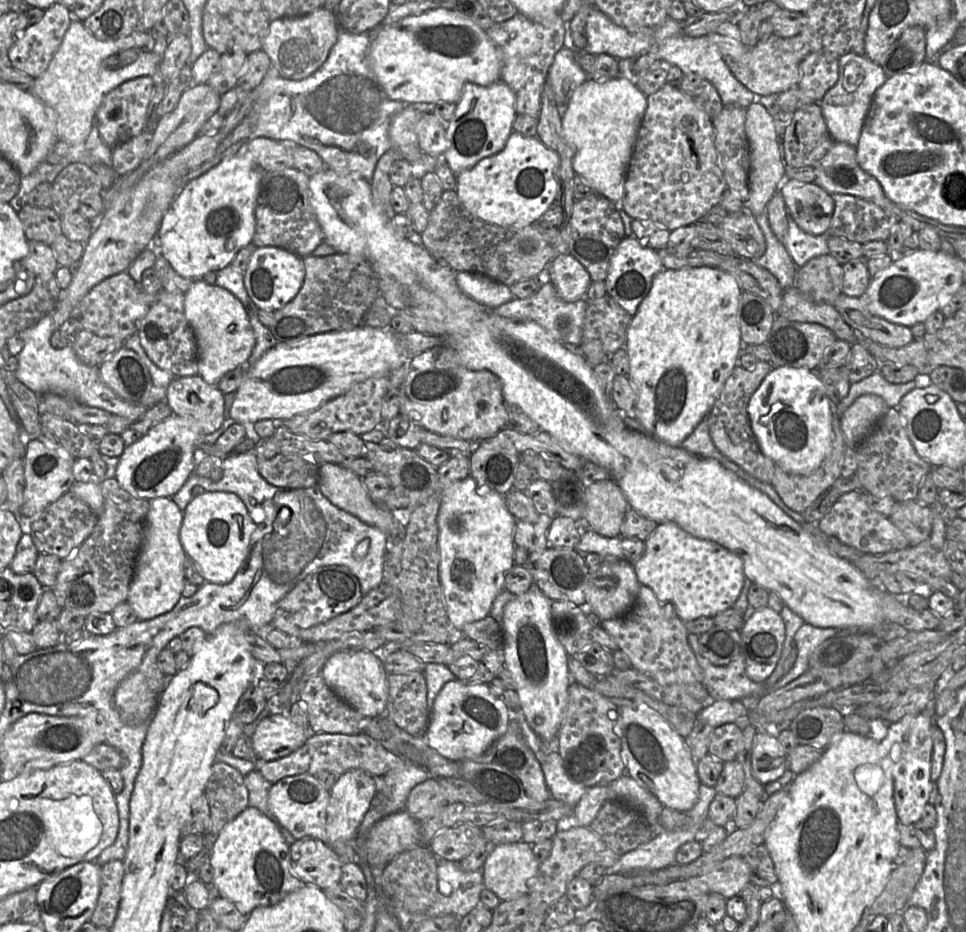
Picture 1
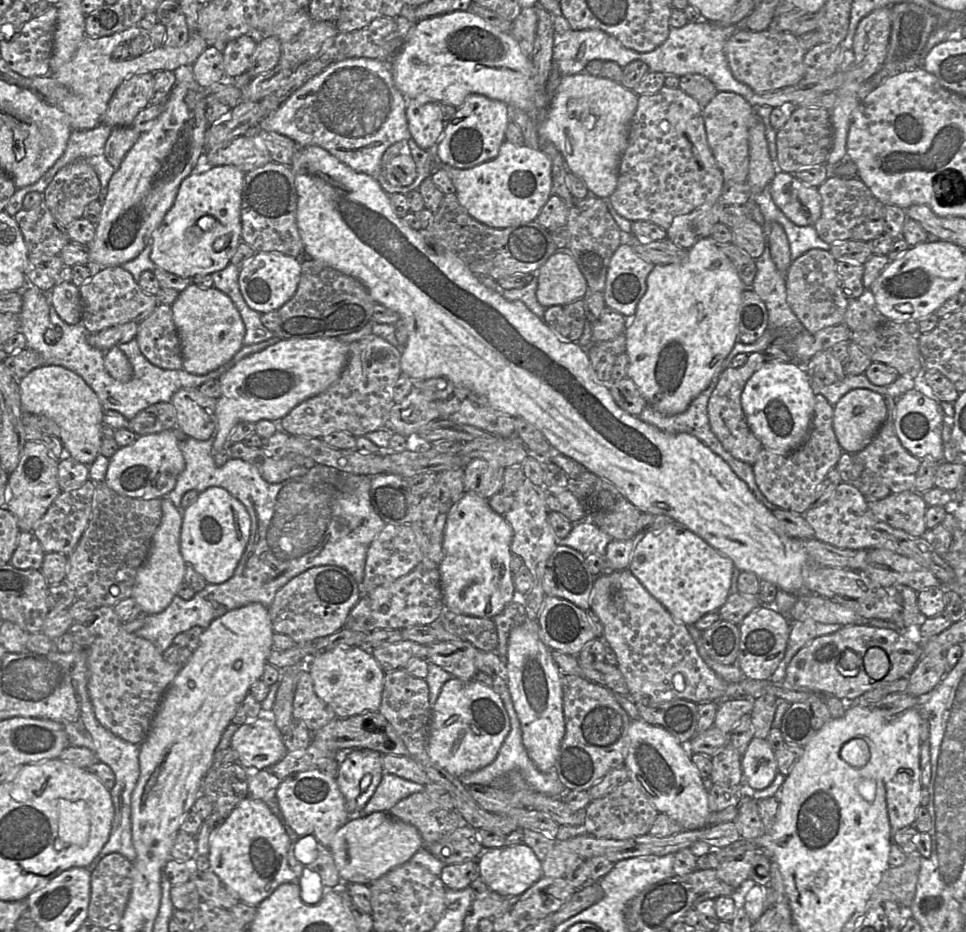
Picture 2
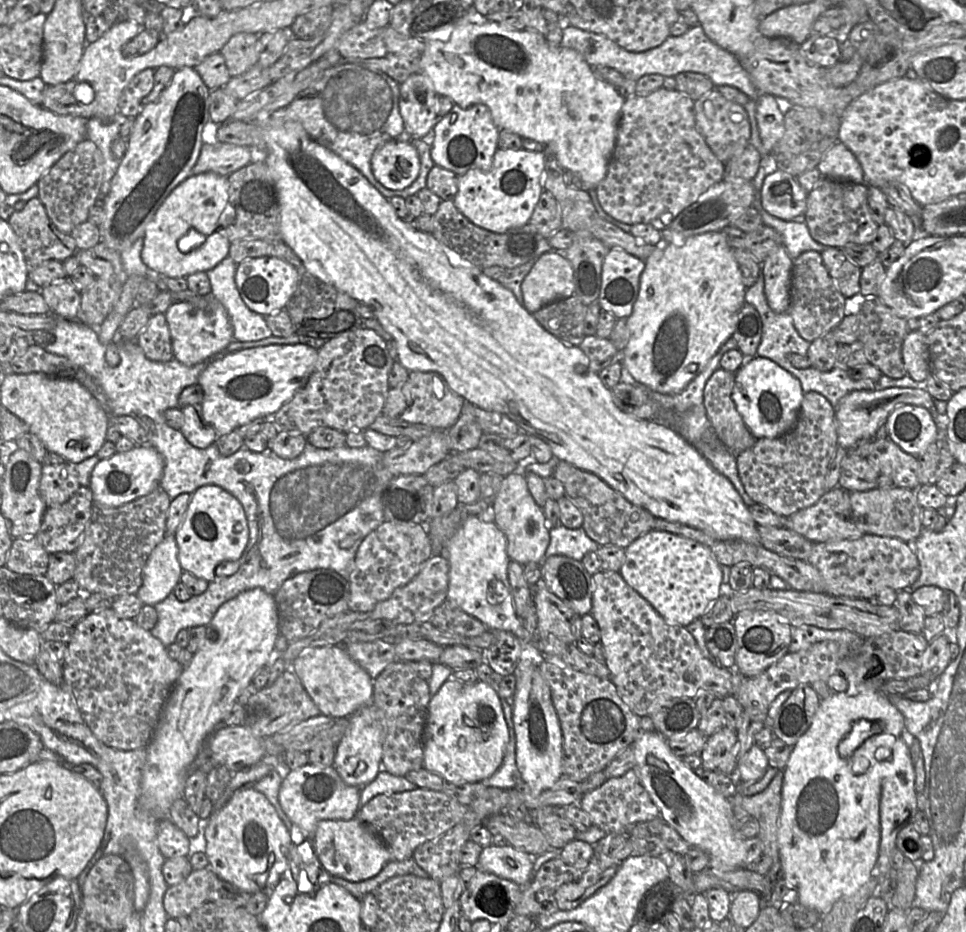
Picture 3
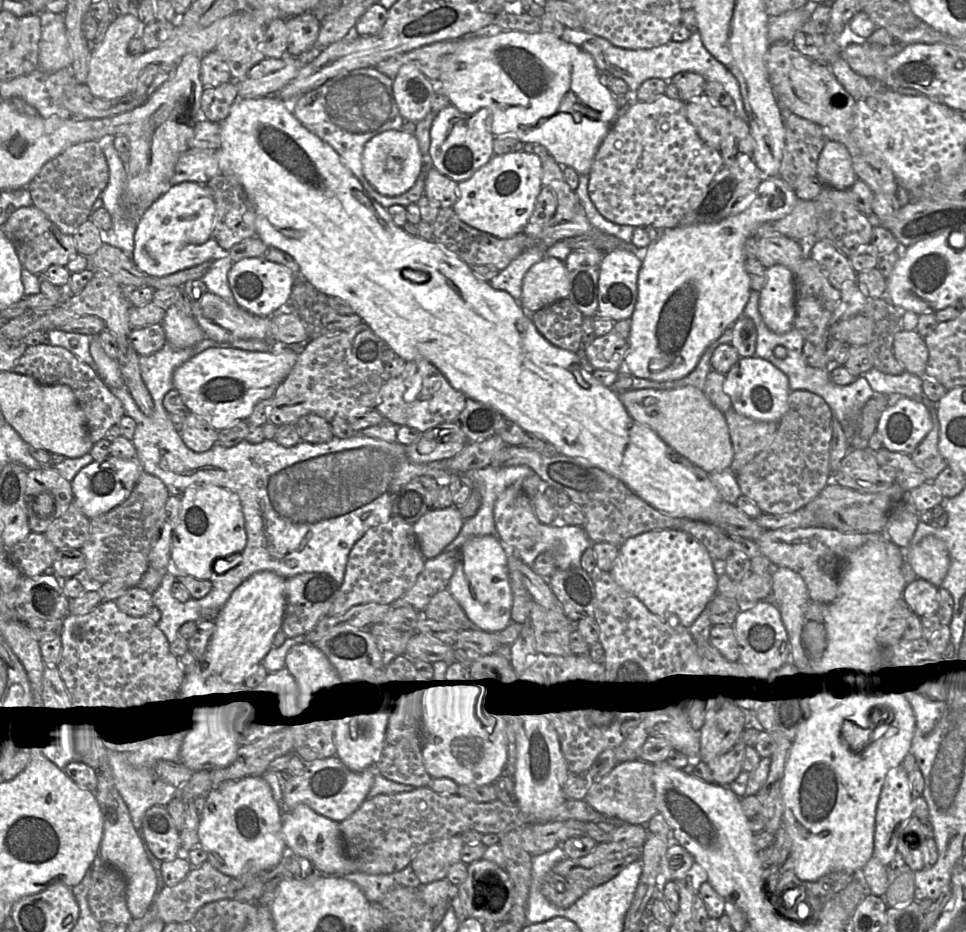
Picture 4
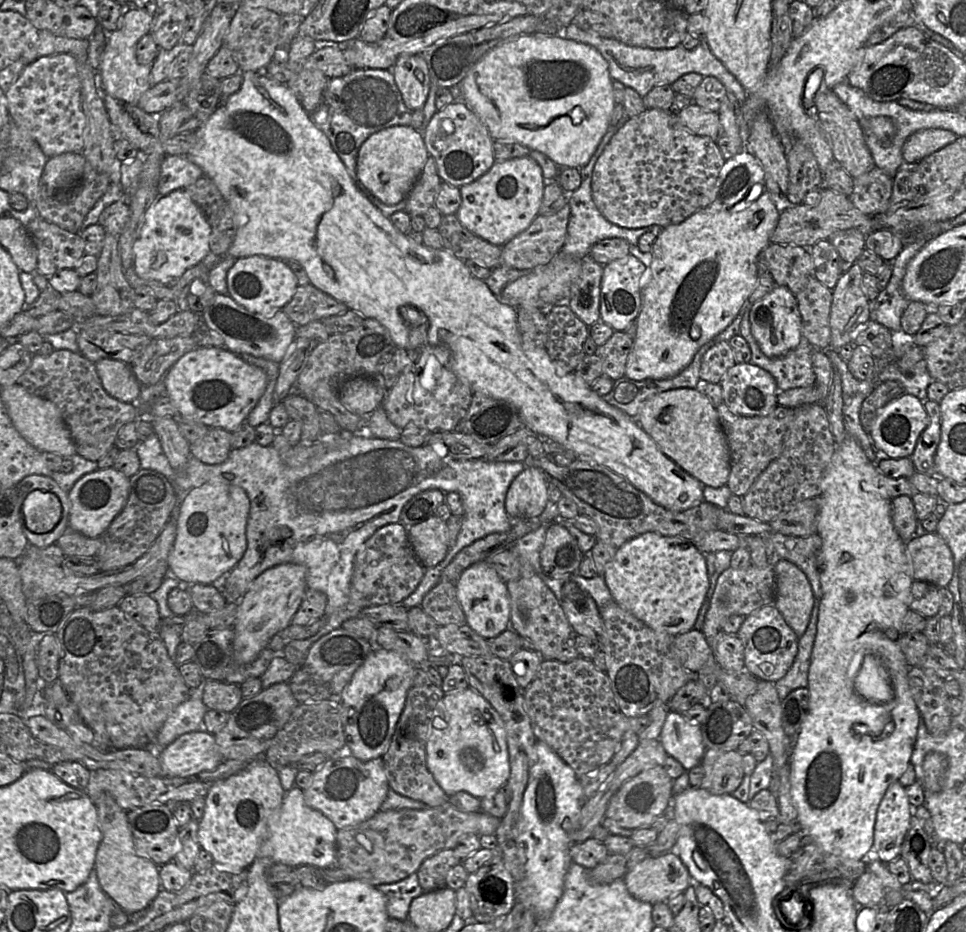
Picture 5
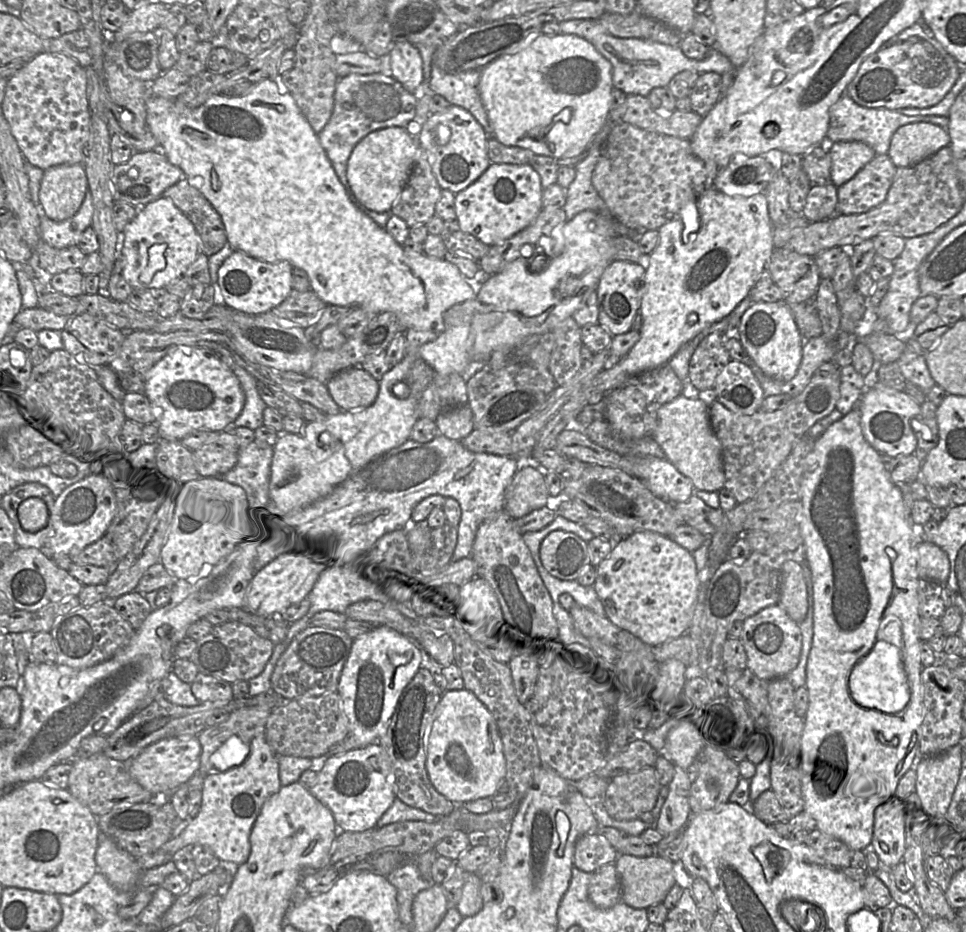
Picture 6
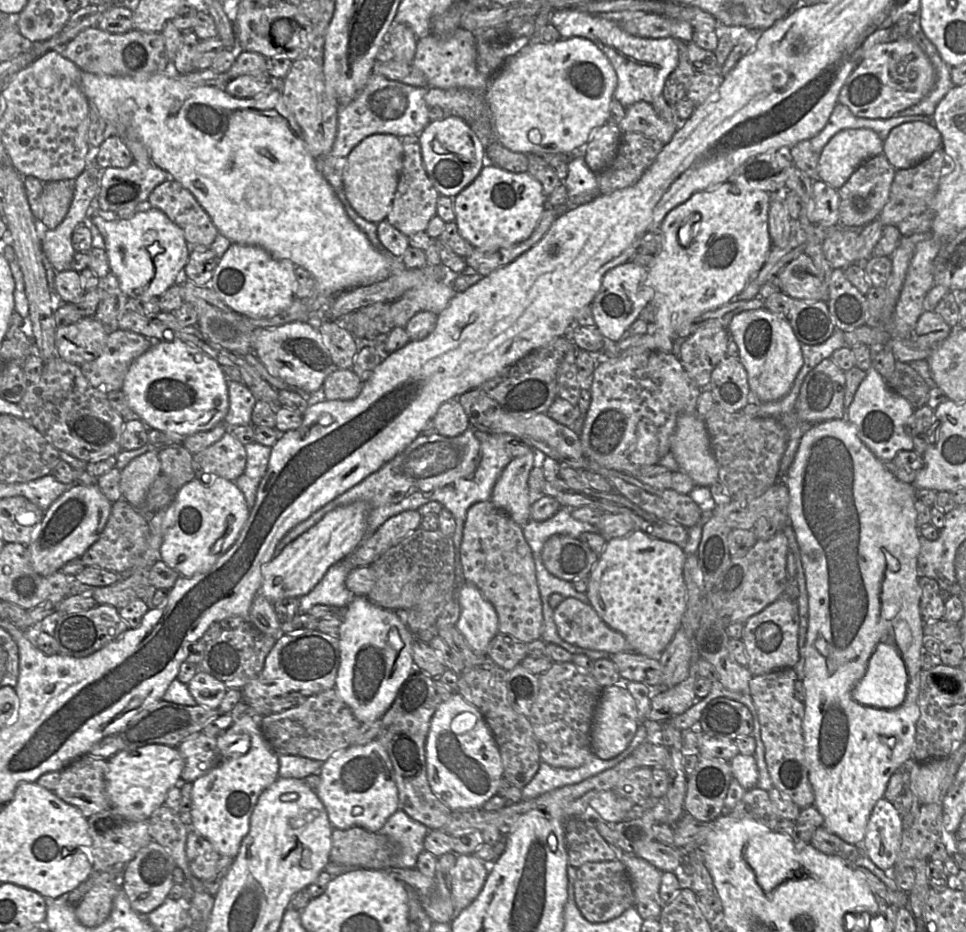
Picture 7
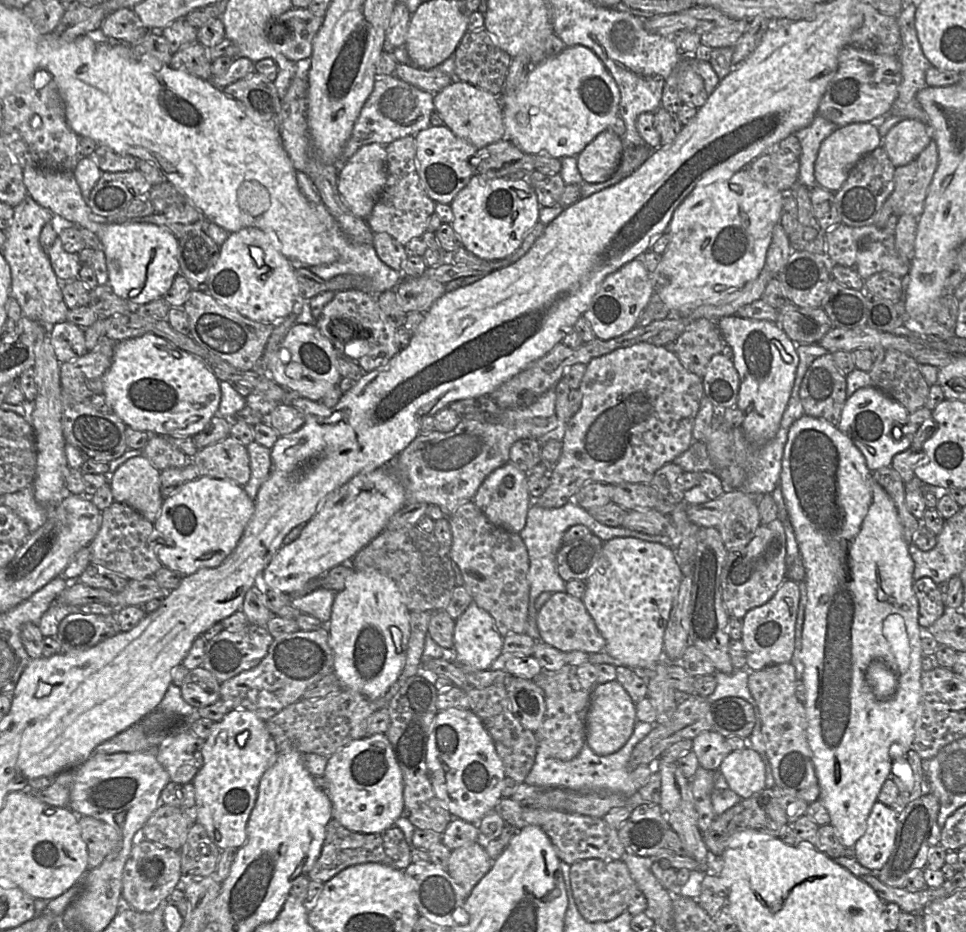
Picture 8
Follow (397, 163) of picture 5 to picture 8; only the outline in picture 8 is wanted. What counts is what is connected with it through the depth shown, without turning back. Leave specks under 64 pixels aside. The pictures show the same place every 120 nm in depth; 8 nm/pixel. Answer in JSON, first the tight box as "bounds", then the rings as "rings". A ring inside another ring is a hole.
{"bounds":[338,143,387,219],"rings":[[[371,143],[362,146],[344,164],[340,164],[338,189],[349,207],[356,216],[367,219],[379,197],[381,196],[387,181],[387,151],[386,145]]]}

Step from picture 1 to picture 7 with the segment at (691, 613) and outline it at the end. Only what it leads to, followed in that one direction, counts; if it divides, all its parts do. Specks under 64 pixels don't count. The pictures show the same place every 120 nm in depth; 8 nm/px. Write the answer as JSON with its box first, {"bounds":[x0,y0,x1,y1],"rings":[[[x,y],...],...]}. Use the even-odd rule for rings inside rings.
{"bounds":[586,530,686,660],"rings":[[[633,530],[626,536],[607,541],[588,576],[586,595],[600,618],[625,637],[630,651],[658,660],[677,629],[682,627],[681,621],[686,608],[686,585],[683,577],[686,556],[683,548],[676,543],[655,538],[642,530]]]}

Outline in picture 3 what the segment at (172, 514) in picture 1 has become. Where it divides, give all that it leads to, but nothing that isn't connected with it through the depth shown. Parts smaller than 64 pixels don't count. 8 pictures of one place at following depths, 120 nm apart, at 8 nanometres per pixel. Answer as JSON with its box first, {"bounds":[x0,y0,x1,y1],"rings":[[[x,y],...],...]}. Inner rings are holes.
{"bounds":[137,535,183,606],"rings":[[[166,535],[151,552],[142,572],[142,585],[137,596],[145,605],[154,606],[163,601],[180,582],[183,569],[178,560],[178,547],[175,535]]]}

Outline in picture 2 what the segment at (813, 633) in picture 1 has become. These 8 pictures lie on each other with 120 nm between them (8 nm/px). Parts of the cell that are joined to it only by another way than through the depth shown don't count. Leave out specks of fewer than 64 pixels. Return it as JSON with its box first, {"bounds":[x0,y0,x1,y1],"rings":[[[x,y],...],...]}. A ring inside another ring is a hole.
{"bounds":[772,620,843,682],"rings":[[[813,620],[791,622],[791,630],[784,658],[772,675],[773,682],[783,682],[786,668],[794,655],[813,639],[838,632],[843,626],[839,624],[822,624]]]}

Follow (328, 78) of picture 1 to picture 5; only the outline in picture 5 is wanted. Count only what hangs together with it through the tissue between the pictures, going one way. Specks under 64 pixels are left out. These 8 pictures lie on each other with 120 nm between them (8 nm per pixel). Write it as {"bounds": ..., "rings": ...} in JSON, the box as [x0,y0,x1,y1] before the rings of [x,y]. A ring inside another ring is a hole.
{"bounds":[309,69,412,218],"rings":[[[353,69],[348,74],[330,78],[324,92],[323,100],[319,108],[309,114],[313,123],[325,134],[340,161],[343,163],[353,184],[381,213],[390,218],[394,213],[405,209],[407,198],[396,205],[386,205],[378,200],[360,182],[357,177],[357,155],[362,144],[374,133],[395,125],[410,125],[412,112],[403,100],[401,92],[396,85],[394,76],[388,69]]]}

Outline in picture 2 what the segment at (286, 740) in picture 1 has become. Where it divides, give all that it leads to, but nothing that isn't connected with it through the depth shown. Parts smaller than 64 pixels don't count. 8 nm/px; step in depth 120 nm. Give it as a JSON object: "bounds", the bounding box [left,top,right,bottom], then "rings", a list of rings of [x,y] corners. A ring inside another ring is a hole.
{"bounds":[230,708,288,769],"rings":[[[262,708],[255,721],[238,727],[230,747],[237,752],[238,764],[244,769],[267,769],[288,752],[282,734],[274,723],[273,713]]]}

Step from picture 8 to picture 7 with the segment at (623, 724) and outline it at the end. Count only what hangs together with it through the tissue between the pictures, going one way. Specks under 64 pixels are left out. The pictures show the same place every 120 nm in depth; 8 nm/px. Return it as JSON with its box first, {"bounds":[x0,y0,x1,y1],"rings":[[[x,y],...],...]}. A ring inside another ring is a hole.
{"bounds":[591,684,639,760],"rings":[[[616,684],[603,688],[591,727],[593,754],[602,760],[610,760],[617,757],[629,746],[639,724],[635,700],[625,686]]]}

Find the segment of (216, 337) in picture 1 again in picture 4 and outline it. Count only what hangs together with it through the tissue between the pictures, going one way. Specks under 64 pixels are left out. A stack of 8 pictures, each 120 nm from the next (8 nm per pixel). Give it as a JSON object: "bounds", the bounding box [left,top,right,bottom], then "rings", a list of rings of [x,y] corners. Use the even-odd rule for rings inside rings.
{"bounds":[162,304,207,348],"rings":[[[175,304],[167,309],[162,325],[167,343],[176,348],[188,348],[207,338],[195,317],[185,315]]]}

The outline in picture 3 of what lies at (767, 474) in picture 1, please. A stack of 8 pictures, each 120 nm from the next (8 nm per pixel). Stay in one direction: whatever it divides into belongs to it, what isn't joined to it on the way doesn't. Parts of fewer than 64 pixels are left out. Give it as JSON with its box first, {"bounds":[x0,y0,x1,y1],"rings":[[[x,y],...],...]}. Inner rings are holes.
{"bounds":[704,369,756,455],"rings":[[[717,369],[704,388],[706,414],[718,438],[737,455],[751,448],[756,438],[745,425],[732,399],[735,373]]]}

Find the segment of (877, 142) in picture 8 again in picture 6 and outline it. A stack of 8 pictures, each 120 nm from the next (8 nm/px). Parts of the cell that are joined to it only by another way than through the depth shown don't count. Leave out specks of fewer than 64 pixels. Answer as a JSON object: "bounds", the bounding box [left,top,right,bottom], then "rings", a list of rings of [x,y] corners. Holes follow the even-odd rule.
{"bounds":[826,141,877,188],"rings":[[[839,141],[826,145],[831,158],[831,182],[837,188],[852,179],[877,155],[869,145],[860,141]]]}

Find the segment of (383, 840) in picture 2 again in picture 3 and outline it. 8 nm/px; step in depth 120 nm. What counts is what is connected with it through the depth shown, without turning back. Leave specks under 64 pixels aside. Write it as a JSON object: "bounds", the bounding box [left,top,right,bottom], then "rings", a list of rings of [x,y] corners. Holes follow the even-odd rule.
{"bounds":[311,818,392,882],"rings":[[[358,818],[351,820],[322,820],[318,823],[311,843],[321,865],[332,875],[352,882],[376,876],[392,860],[381,838]]]}

